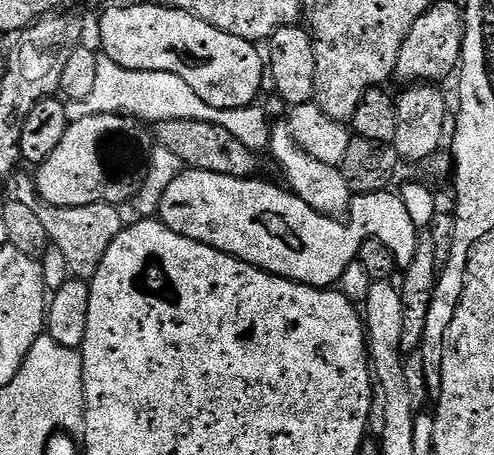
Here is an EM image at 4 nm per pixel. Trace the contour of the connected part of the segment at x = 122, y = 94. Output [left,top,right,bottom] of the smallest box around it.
[66,56,270,151]

